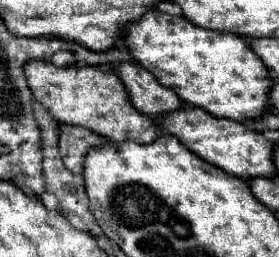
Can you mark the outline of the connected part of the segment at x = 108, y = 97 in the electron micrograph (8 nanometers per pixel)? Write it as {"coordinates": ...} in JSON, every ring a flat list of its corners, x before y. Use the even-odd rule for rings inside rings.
{"coordinates":[[31,60,25,66,25,74,35,100,41,102,61,124,89,128,111,142,133,140,139,144,151,144,159,136,157,124,131,104,121,78,113,70,101,70,97,66,57,68,51,62]]}

